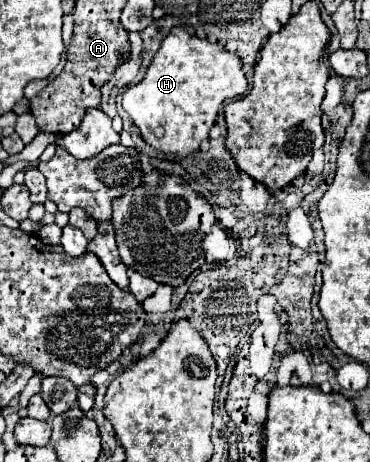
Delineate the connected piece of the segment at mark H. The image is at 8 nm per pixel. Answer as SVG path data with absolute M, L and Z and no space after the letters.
M172 28L146 70L142 82L132 84L122 98L122 108L138 126L142 138L168 156L188 156L208 140L220 106L248 88L242 62L236 54L200 40L182 28Z

